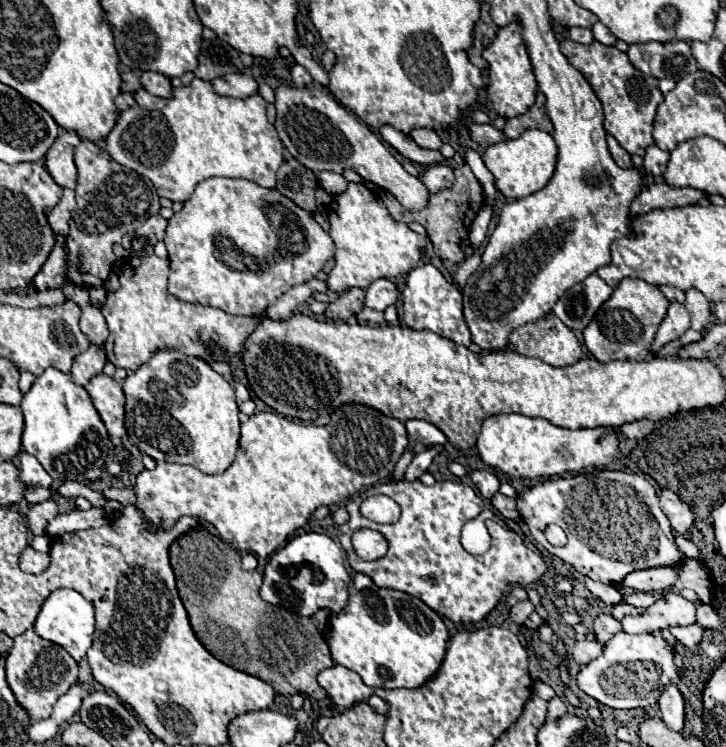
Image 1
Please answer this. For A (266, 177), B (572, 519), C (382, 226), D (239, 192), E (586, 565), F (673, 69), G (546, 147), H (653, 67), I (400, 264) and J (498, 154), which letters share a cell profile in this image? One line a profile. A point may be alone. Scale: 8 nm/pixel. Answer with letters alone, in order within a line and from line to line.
A
B E
C I
D
F H
G J

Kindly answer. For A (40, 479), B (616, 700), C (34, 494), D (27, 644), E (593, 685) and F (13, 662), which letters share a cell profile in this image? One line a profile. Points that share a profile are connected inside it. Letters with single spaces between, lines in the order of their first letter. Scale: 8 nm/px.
A
B E
C
D F

